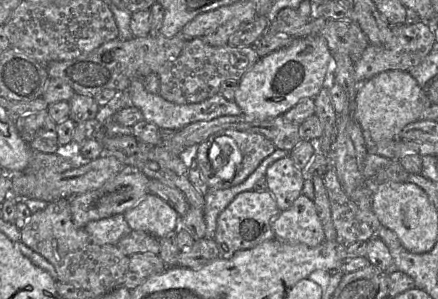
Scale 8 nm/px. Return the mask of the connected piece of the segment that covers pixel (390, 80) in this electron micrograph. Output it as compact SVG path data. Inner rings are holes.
M389 70L381 72L369 80L359 84L359 89L353 101L349 101L348 96L339 83L334 81L330 89L330 95L335 112L338 115L349 115L356 120L361 126L365 140L368 144L368 153L370 143L379 143L381 141L389 141L397 139L401 130L409 123L415 122L420 119L422 112L421 101L422 87L411 76L408 71Z

